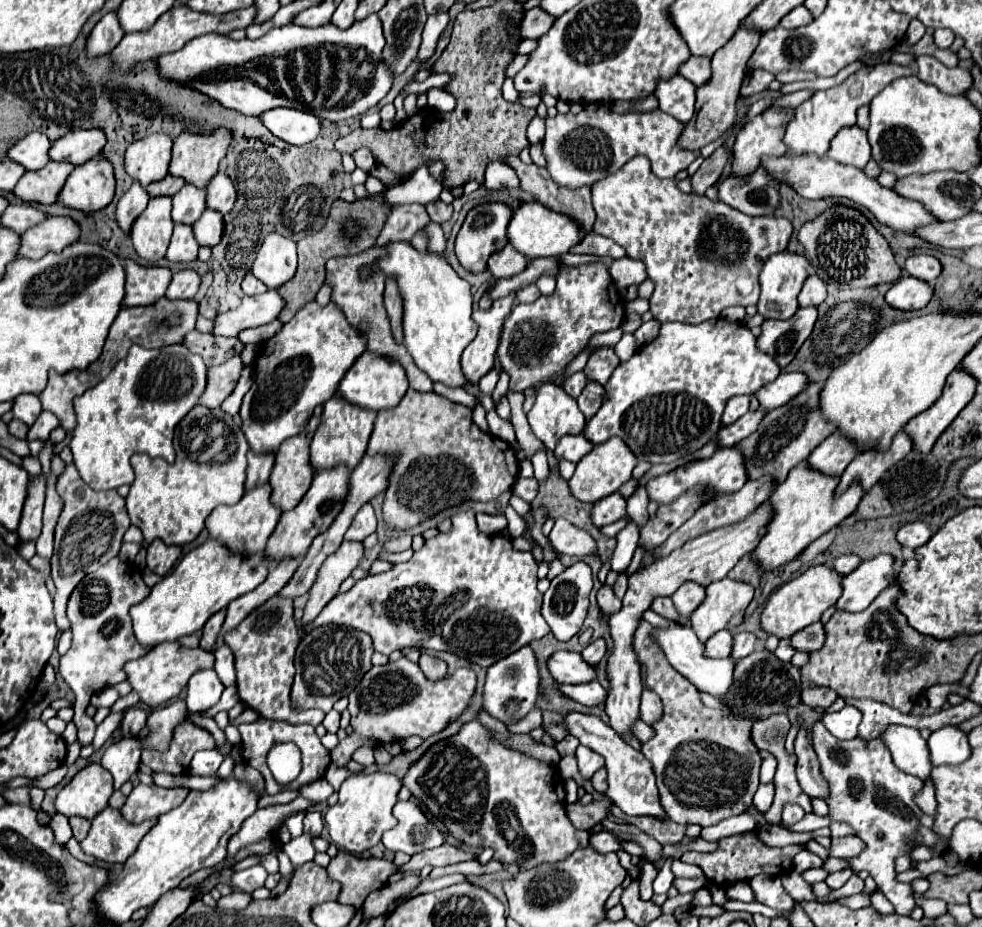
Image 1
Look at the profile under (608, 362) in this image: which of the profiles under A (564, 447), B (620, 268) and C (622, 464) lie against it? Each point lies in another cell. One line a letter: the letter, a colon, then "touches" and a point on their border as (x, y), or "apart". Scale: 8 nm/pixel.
A: apart
B: apart
C: apart

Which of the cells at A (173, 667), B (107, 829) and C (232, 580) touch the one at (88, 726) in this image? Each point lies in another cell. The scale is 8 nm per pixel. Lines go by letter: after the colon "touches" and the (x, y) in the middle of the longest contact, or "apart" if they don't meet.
A: touches (130, 661)
B: apart
C: touches (132, 621)

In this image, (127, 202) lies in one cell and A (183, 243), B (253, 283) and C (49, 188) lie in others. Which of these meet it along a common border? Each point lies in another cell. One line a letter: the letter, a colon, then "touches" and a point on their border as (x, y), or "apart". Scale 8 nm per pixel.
A: apart
B: apart
C: apart

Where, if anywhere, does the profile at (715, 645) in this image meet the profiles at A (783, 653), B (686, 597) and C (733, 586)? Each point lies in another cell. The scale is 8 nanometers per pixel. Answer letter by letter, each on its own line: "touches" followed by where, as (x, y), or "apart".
A: apart
B: apart
C: touches (715, 632)

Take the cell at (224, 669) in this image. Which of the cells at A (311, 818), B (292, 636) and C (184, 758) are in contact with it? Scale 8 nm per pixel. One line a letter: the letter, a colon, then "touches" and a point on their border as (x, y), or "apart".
A: apart
B: touches (233, 661)
C: apart

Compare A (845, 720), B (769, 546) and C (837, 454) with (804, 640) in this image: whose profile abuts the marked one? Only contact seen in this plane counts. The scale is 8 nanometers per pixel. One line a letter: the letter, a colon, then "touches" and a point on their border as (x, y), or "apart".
A: apart
B: apart
C: apart

